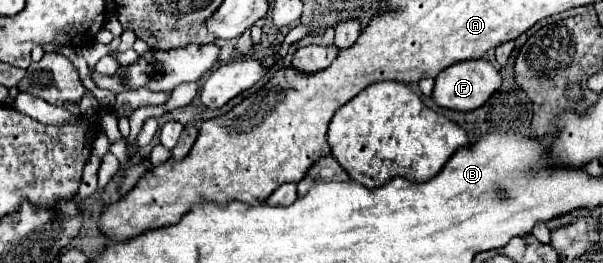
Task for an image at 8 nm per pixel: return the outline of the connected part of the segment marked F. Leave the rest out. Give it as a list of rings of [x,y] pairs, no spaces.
[[[471,60],[471,62],[457,62],[449,68],[445,68],[435,78],[435,88],[431,98],[437,106],[457,110],[457,112],[471,112],[479,106],[483,106],[491,94],[501,86],[501,74],[495,70],[495,66],[487,60]]]

